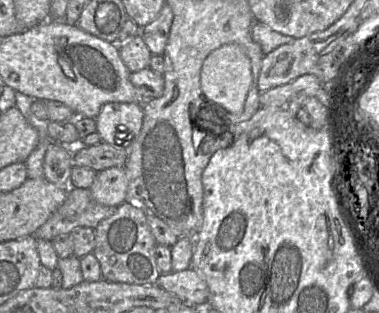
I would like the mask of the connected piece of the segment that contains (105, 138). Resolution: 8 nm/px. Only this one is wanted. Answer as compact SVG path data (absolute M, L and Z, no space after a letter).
M106 103L95 118L96 133L101 141L129 151L141 130L143 115L140 103Z

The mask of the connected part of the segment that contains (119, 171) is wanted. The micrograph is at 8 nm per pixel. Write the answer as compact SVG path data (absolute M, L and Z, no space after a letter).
M114 166L96 172L89 190L92 198L104 206L117 207L127 201L127 178L123 166Z

